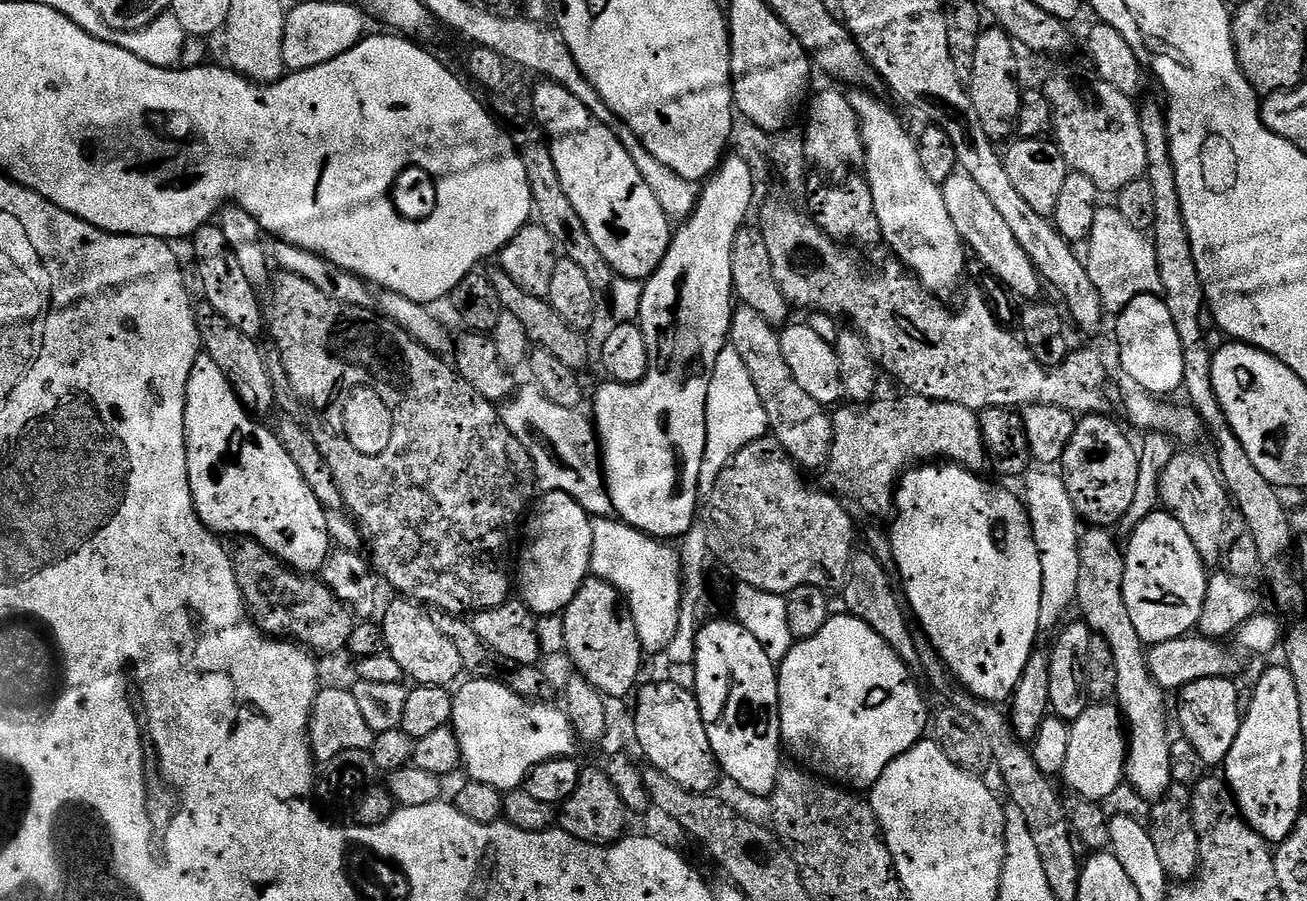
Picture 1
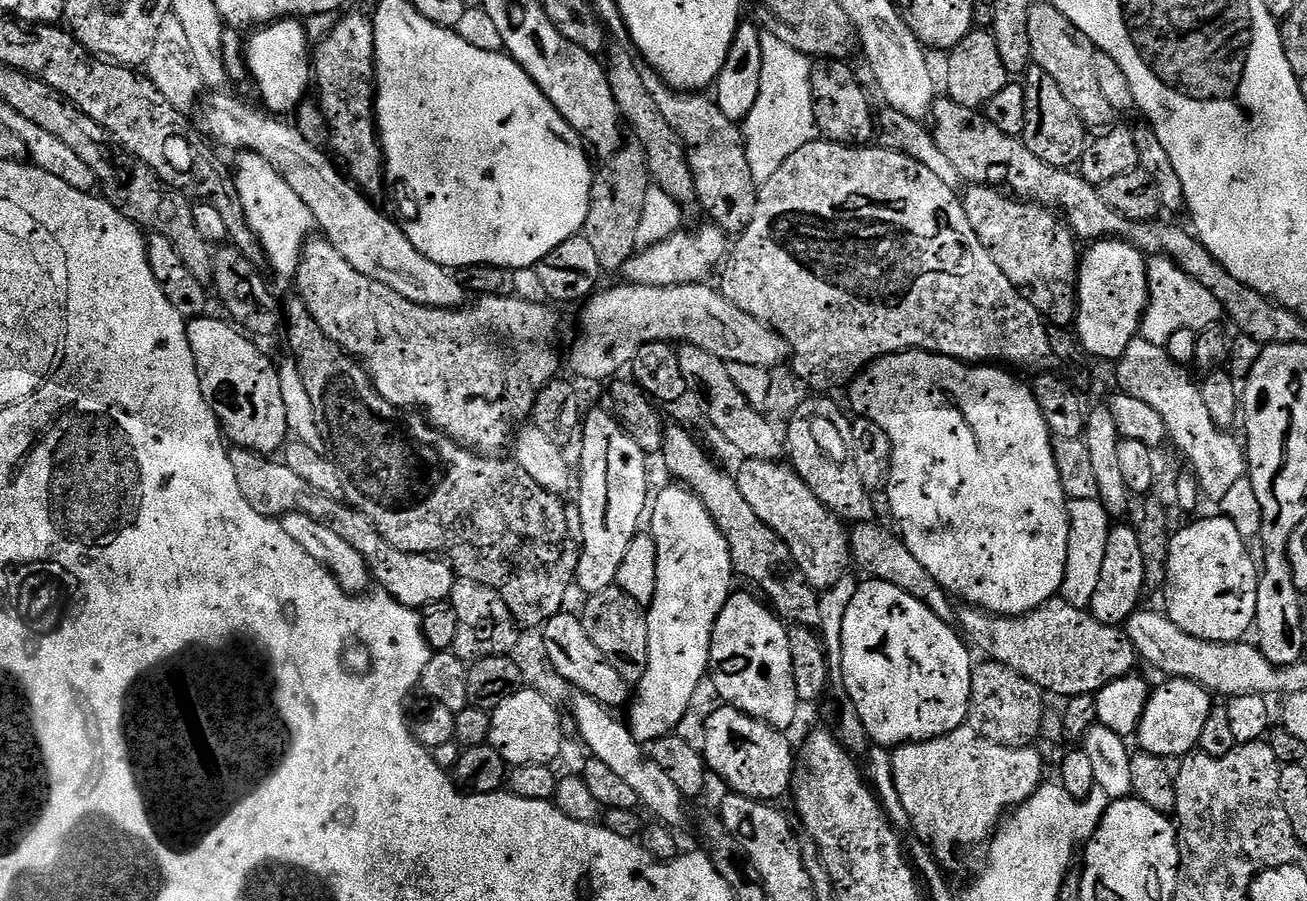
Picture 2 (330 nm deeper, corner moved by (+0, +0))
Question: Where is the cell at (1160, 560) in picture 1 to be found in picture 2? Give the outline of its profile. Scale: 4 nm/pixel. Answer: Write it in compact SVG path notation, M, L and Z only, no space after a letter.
M1224 515L1205 520L1193 519L1192 524L1171 533L1172 541L1168 551L1168 569L1164 579L1162 595L1164 595L1163 611L1178 626L1178 630L1186 630L1194 638L1213 640L1219 644L1234 644L1245 639L1244 636L1253 631L1256 623L1256 607L1258 606L1258 582L1261 569L1252 561L1248 553L1249 541L1238 534L1234 522Z

